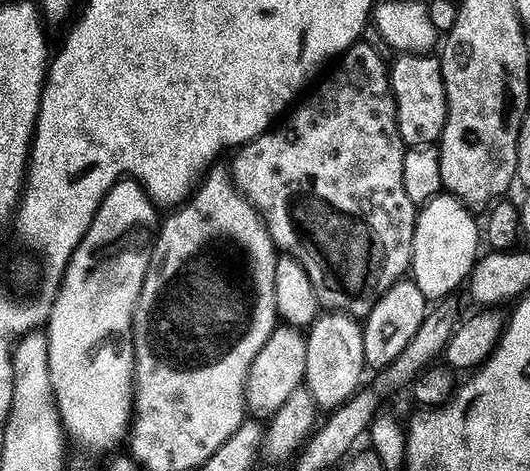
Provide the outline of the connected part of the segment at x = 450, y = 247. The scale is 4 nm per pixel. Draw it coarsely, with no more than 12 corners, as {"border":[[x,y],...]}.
{"border":[[444,191],[417,210],[409,267],[430,302],[468,282],[479,221]]}

